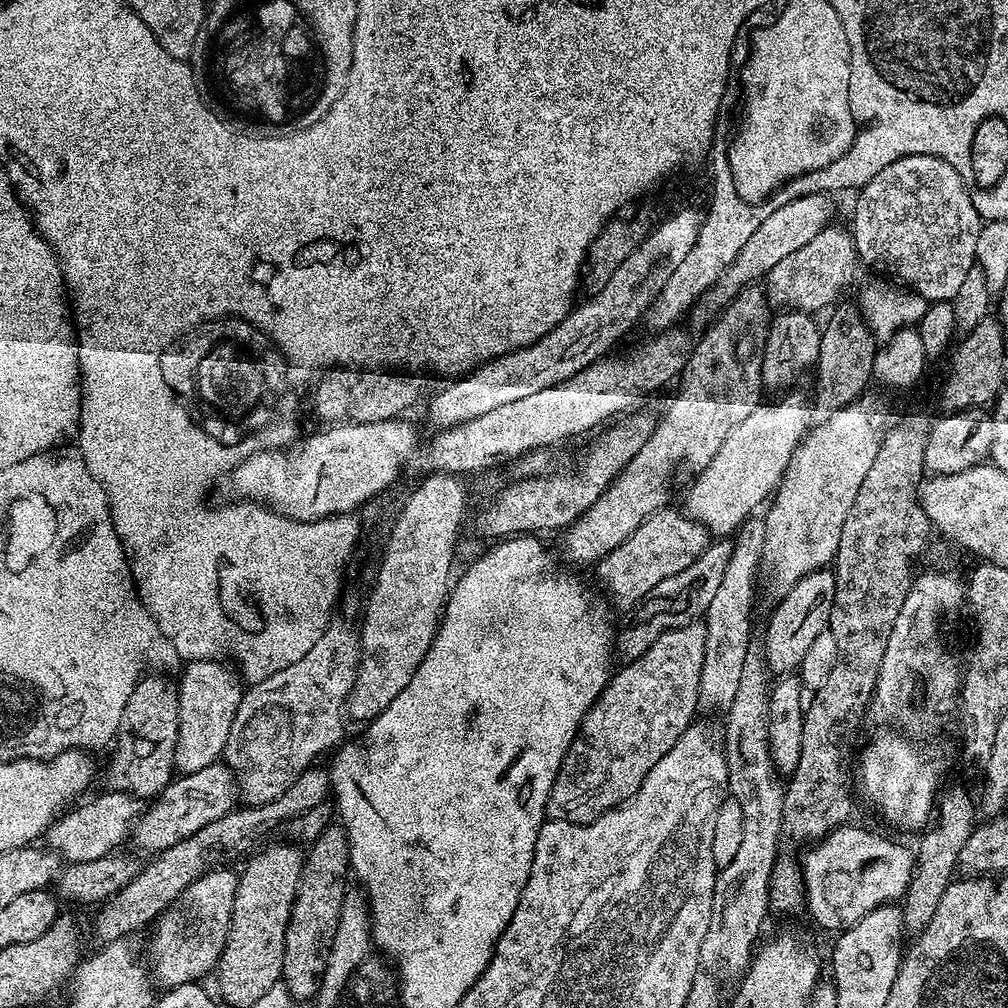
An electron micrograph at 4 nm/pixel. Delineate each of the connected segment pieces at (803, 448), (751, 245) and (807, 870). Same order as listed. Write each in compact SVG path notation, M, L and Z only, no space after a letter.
M871 394L858 397L853 404L829 413L823 420L825 421L822 424L817 423L805 435L794 450L780 480L780 486L767 505L768 513L763 513L762 516L766 526L764 553L760 556L762 584L763 587L764 584L768 587L769 594L776 596L775 598L783 598L806 574L827 569L835 561L838 538L842 538L846 514L850 506L854 506L854 498L858 498L858 490L870 466L874 466L874 458L878 458L880 443L890 424L888 408L884 405L883 398Z
M813 194L786 202L780 209L774 211L774 214L770 218L766 218L762 222L762 226L751 235L746 246L742 246L740 256L734 258L732 265L727 268L719 282L708 292L706 299L701 298L696 301L689 313L689 321L692 320L701 326L711 324L718 313L739 294L740 289L755 285L757 281L767 275L773 266L782 261L782 258L789 257L796 250L801 250L802 246L810 242L819 231L829 227L833 220L832 204L828 200L831 199L827 195Z
M854 824L840 825L808 851L810 852L802 858L806 908L820 927L834 930L833 932L850 929L870 910L891 903L893 899L901 899L908 891L918 859L917 851L913 847L911 849L904 844L893 843L882 834L877 835L872 830Z

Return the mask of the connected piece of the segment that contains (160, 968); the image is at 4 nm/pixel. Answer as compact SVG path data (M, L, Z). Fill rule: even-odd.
M219 868L199 876L180 897L179 906L163 912L151 925L152 937L148 940L146 964L150 969L151 979L161 989L203 981L203 976L208 971L211 973L220 961L227 946L228 931L231 930L240 877L228 868Z

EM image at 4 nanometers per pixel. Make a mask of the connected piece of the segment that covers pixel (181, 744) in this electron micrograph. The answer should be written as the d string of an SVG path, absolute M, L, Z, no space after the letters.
M189 661L181 674L177 687L179 728L178 740L175 742L175 766L181 775L188 775L217 763L223 755L229 740L230 726L241 704L244 686L237 671L223 661Z

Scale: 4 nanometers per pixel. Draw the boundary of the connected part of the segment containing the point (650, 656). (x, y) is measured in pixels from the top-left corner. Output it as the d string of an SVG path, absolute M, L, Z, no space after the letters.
M703 623L687 624L662 634L662 638L658 638L658 642L654 642L646 654L625 663L625 668L613 675L600 697L592 703L592 709L580 724L580 735L564 756L548 795L547 815L551 819L589 824L611 808L618 808L621 802L629 800L640 789L654 762L658 762L658 758L662 758L662 754L666 754L670 746L674 746L674 742L678 742L681 734L697 719L705 654L706 630Z

